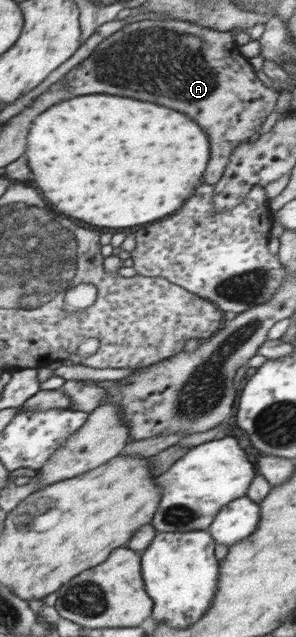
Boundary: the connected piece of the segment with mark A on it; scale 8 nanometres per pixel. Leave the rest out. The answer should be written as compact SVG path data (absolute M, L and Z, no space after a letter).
M177 19L136 21L126 24L106 38L89 58L65 74L66 92L71 92L71 98L85 94L121 94L127 98L157 102L161 106L181 110L181 114L189 114L189 118L197 118L197 122L205 126L209 142L213 142L213 162L209 162L209 170L205 170L203 184L214 185L223 176L233 150L245 144L245 140L255 132L255 128L266 120L267 114L273 112L273 104L279 93L273 92L271 87L263 86L255 78L251 66L243 56L237 56L235 50L227 52L225 48L237 48L230 32L211 30L191 21Z

